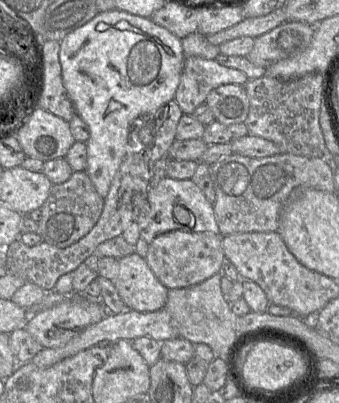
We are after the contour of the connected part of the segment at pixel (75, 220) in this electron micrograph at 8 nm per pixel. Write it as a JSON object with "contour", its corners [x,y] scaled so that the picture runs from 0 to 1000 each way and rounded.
{"contour":[[[254,424],[215,427],[206,442],[180,457],[153,457],[142,489],[118,514],[121,546],[112,551],[124,596],[171,615],[192,615],[248,588],[286,553],[307,511],[307,491],[292,484]]]}

